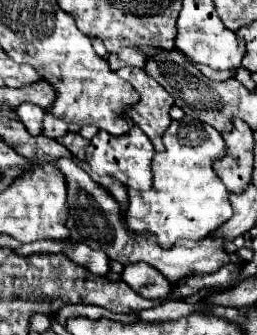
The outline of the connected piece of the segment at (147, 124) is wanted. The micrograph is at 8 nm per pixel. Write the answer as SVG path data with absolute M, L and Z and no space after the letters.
M121 68L117 74L141 94L141 100L127 110L127 116L149 136L155 152L163 152L161 136L171 124L169 110L173 106L173 96L141 68Z

